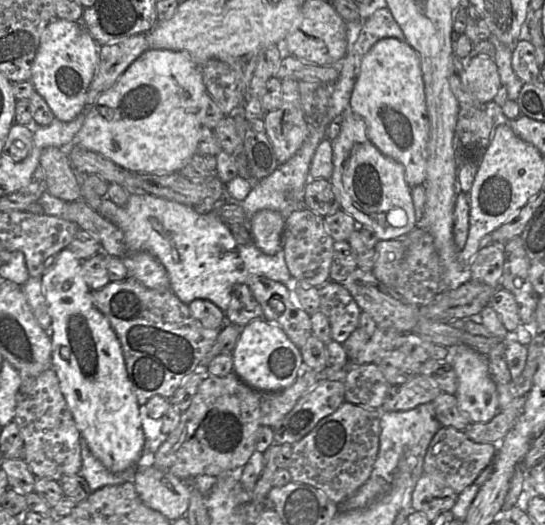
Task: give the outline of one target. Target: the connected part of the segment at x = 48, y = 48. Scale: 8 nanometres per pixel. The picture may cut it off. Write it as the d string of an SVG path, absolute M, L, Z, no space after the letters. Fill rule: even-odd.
M56 18L44 30L32 64L31 82L56 119L70 122L82 111L98 64L99 47L78 21Z

